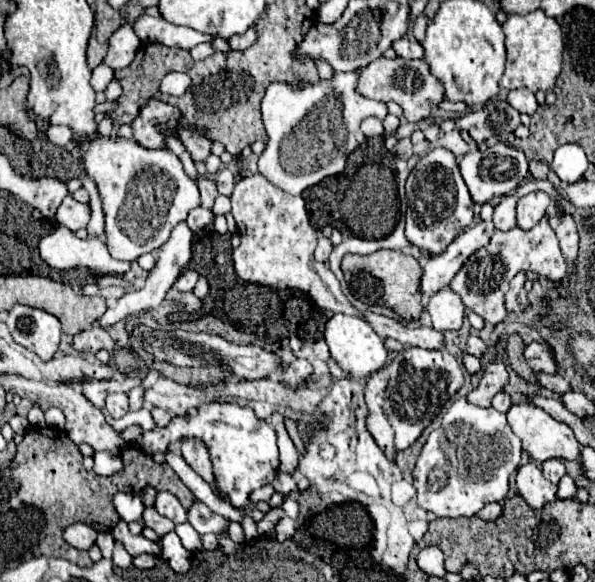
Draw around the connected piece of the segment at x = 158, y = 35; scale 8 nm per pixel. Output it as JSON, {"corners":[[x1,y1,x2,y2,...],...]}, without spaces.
{"corners":[[140,16,132,24,132,28,138,34,138,38,142,40,142,44,160,42,164,46,174,46,174,48,182,48,182,50,190,50,202,42,216,40,216,36,206,36,202,32,194,32,192,28,176,26,162,18,152,18,152,16]]}

